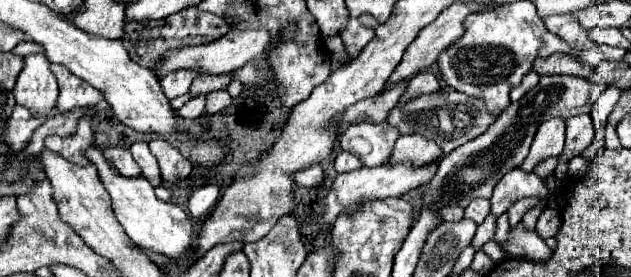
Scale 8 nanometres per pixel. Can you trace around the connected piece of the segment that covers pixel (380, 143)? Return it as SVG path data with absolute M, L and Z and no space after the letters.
M352 123L340 135L340 147L356 155L366 167L378 167L388 159L394 141L400 137L388 123Z

